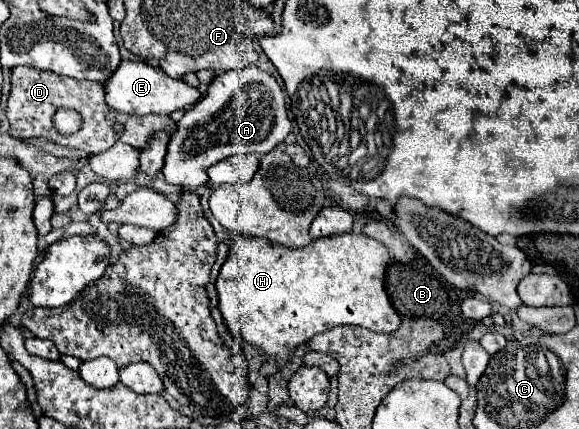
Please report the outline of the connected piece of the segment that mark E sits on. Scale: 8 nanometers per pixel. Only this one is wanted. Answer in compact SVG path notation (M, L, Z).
M122 60L120 68L106 82L108 106L112 106L116 112L126 112L134 116L172 114L176 110L182 110L184 106L194 106L200 96L200 90L188 86L184 80L170 78L166 76L166 72L162 72L162 68L154 68L136 60Z

